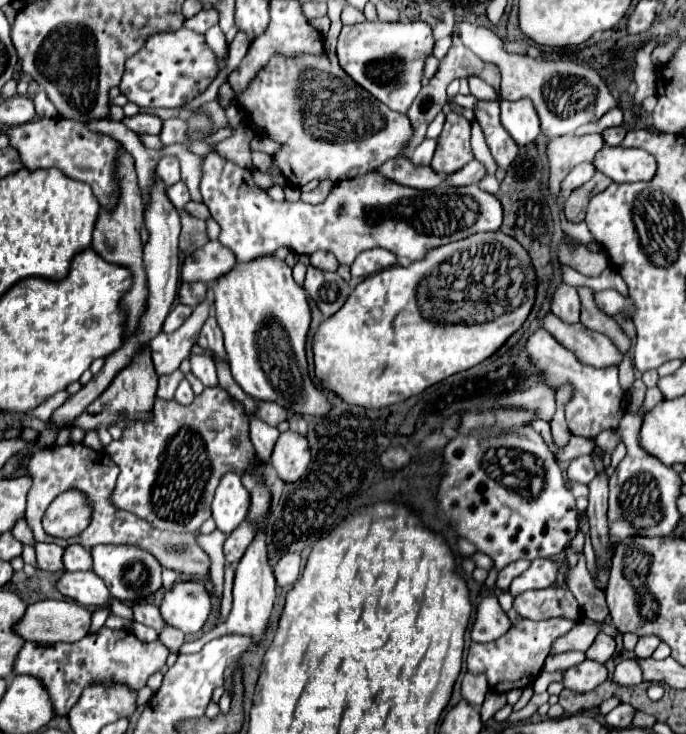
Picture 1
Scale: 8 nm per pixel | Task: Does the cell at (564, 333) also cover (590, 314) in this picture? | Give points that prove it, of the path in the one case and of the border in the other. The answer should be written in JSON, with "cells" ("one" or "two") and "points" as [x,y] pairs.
{"cells":"two","points":[[580,321],[589,330],[594,330],[608,336],[614,342],[616,349],[622,353]]}

